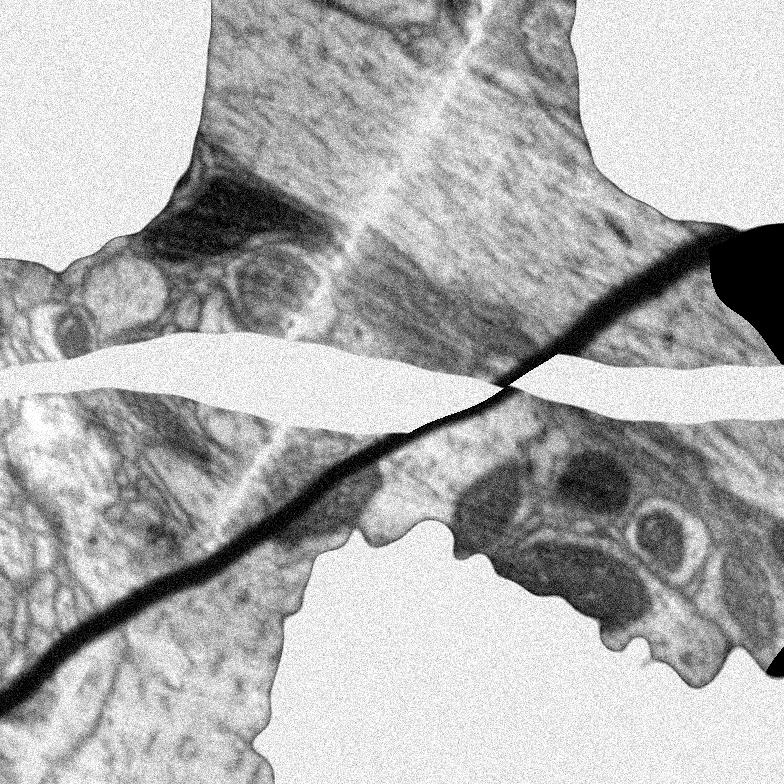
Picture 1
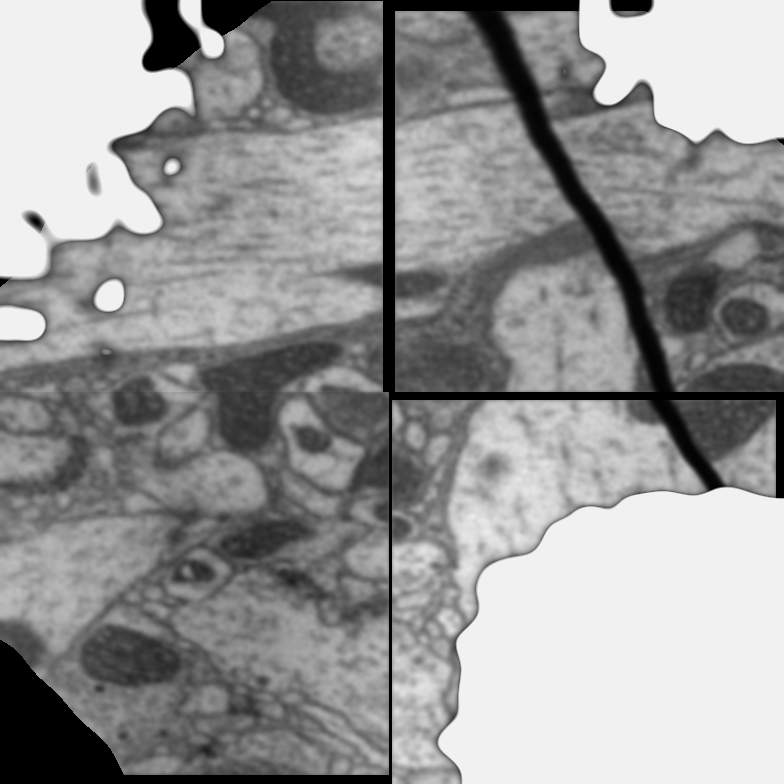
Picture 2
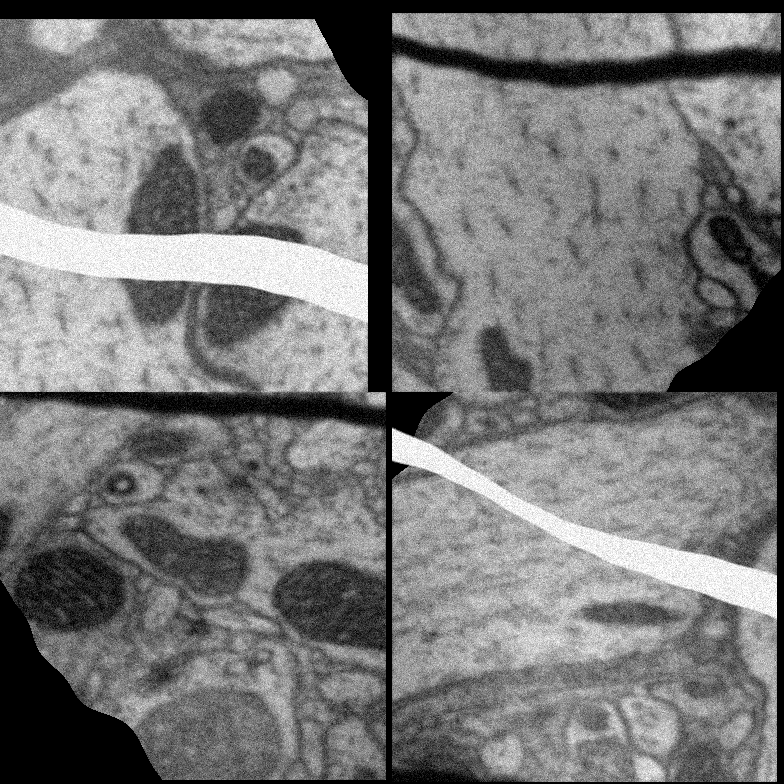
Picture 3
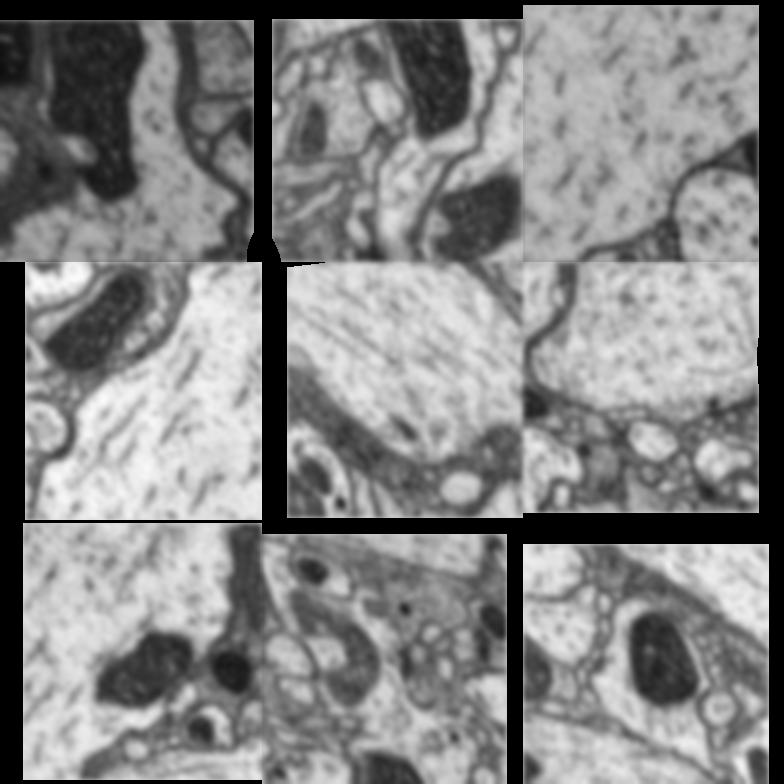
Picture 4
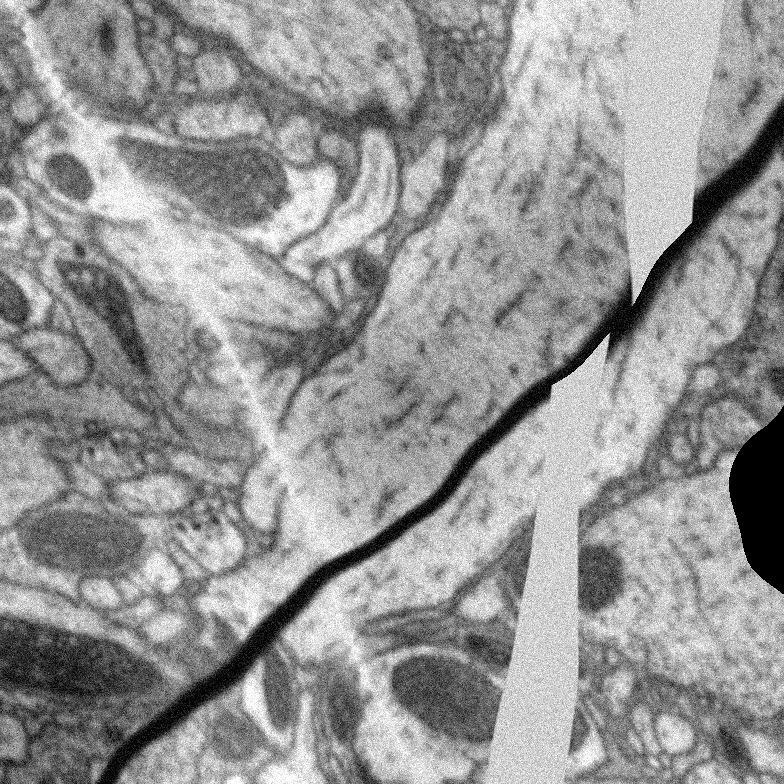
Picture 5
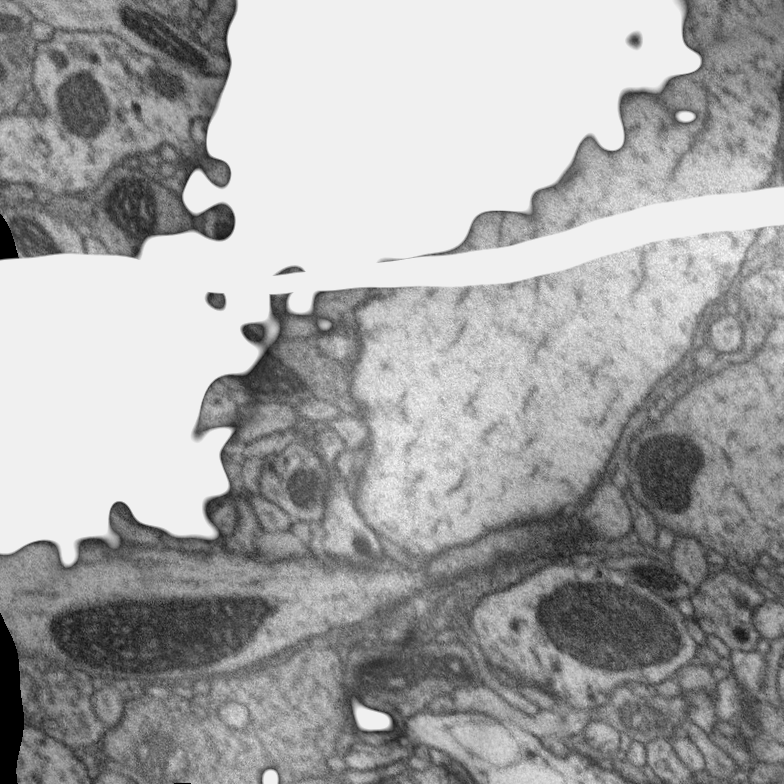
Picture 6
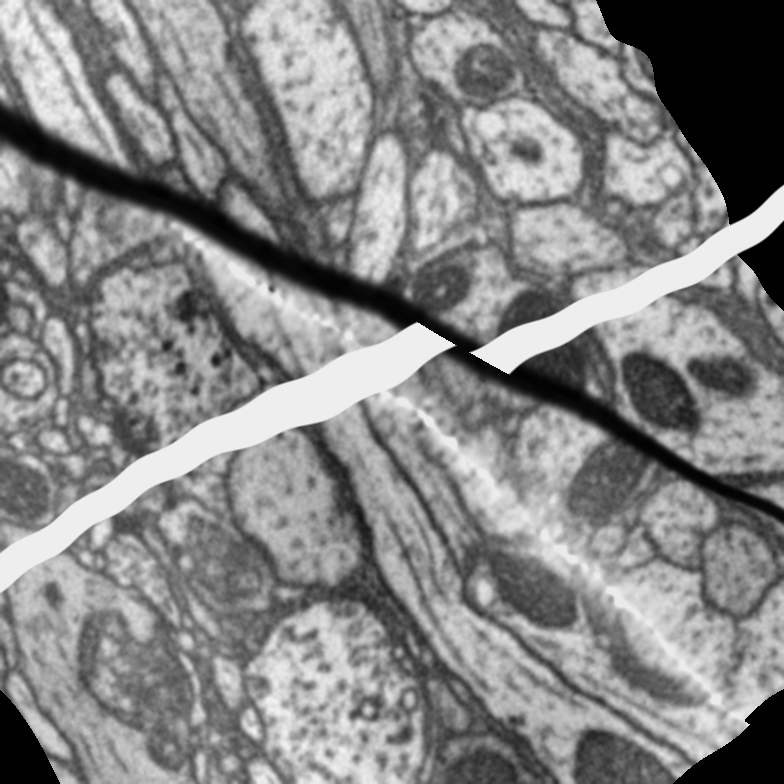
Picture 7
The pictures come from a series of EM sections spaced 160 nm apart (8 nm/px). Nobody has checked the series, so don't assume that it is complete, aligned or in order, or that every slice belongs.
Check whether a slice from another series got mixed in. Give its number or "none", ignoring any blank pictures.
7

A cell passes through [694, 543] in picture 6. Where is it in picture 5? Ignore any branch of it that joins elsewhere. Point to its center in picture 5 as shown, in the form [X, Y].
[618, 686]

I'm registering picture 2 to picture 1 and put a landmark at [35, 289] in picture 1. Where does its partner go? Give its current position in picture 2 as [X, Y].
[158, 563]

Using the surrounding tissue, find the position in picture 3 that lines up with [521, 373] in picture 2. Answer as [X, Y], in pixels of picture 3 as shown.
[13, 315]

